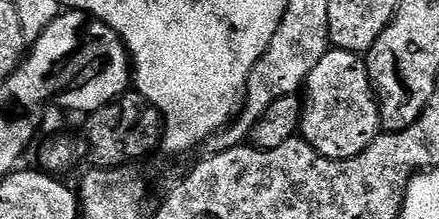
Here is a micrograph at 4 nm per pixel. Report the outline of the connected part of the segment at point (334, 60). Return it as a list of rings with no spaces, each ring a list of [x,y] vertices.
[[[332,47],[326,55],[322,55],[318,67],[314,67],[314,71],[310,71],[308,76],[306,92],[303,94],[304,101],[302,97],[299,132],[303,140],[307,141],[310,147],[314,147],[316,153],[321,153],[332,161],[345,161],[362,155],[362,151],[366,151],[366,147],[370,147],[370,143],[382,132],[380,105],[376,102],[372,77],[368,74],[367,67],[369,68],[361,54]]]

